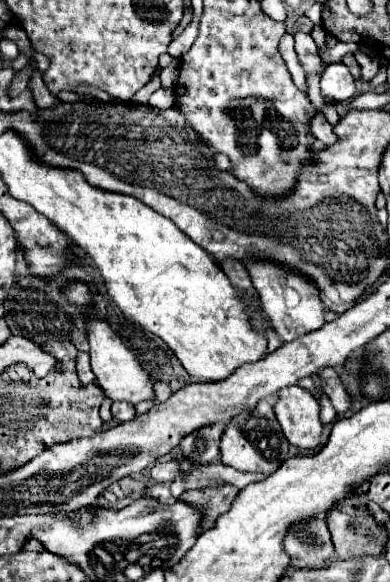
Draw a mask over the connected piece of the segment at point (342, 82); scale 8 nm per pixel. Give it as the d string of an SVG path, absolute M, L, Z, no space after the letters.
M343 62L329 64L321 76L321 94L329 100L343 102L355 96L355 78Z

